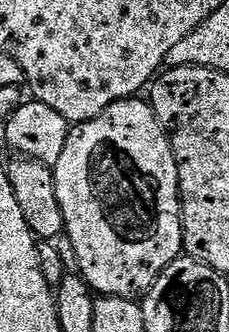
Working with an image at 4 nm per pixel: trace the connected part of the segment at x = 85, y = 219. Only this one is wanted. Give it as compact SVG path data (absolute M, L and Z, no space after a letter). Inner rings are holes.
M143 98L119 99L114 105L110 105L98 117L94 117L85 123L77 123L68 132L68 140L62 155L54 166L56 176L56 192L58 193L58 205L62 209L66 239L72 242L72 251L76 254L78 273L92 286L97 296L116 295L120 299L132 299L143 296L154 285L156 278L161 275L175 259L181 258L184 251L184 221L180 209L180 182L178 181L178 165L172 152L172 140L163 123L154 113L151 102Z

